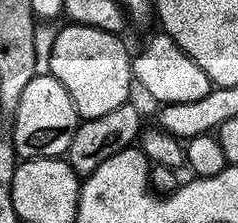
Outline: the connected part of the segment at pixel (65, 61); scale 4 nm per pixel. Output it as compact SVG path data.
M66 23L58 27L55 44L51 49L50 70L71 94L75 110L82 121L100 118L116 107L123 106L130 99L129 87L134 87L131 52L125 49L122 37L86 24Z

